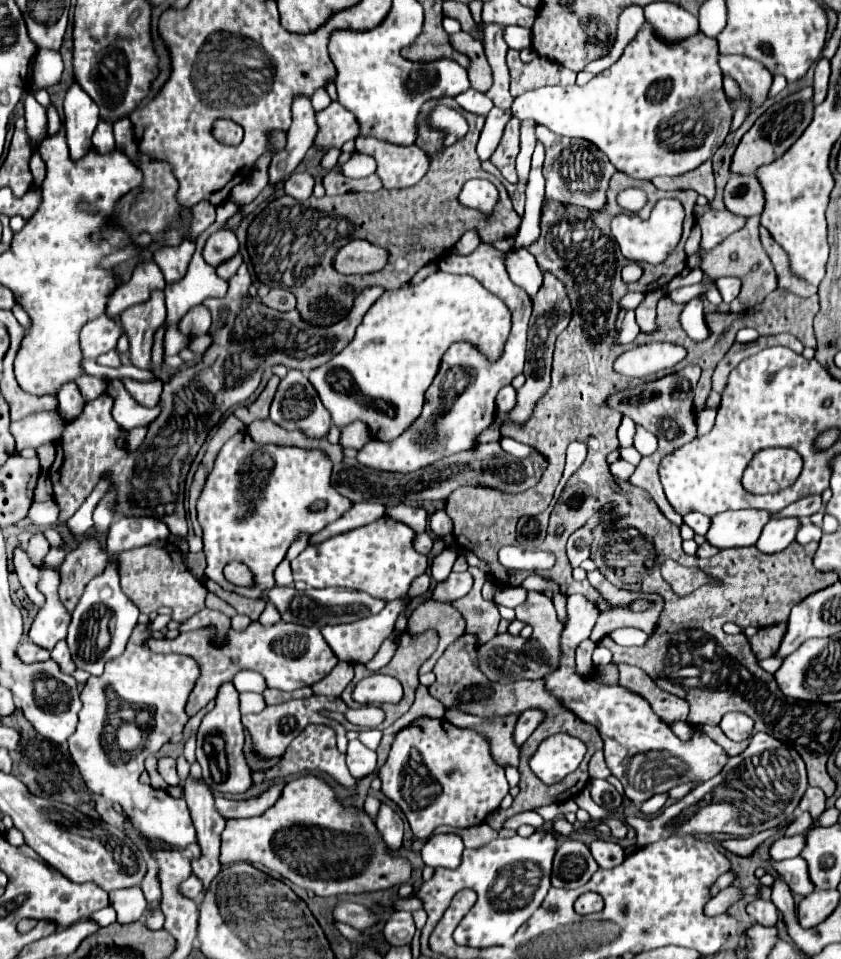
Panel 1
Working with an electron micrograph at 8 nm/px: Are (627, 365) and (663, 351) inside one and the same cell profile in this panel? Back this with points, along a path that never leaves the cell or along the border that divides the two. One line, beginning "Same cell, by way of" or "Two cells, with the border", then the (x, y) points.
Same cell, by way of (645, 365)

